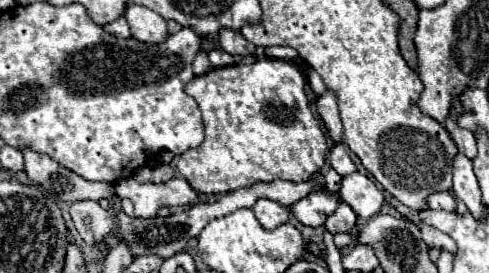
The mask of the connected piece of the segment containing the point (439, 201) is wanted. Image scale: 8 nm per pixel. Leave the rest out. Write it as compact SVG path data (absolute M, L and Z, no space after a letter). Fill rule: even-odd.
M435 192L427 198L427 204L431 210L445 210L445 212L455 212L457 200L449 192Z

